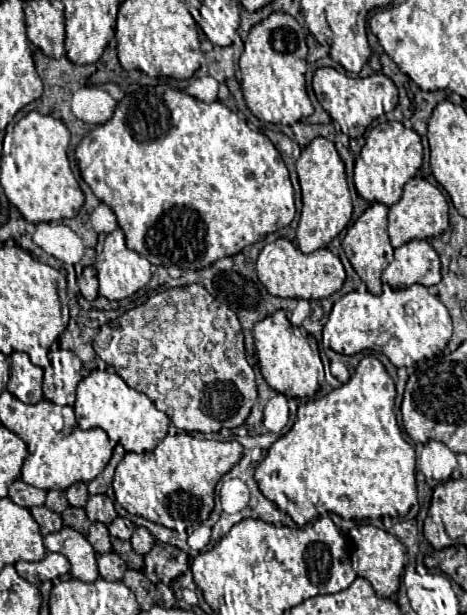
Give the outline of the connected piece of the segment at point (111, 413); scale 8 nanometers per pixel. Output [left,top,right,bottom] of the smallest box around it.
[73,369,171,453]

